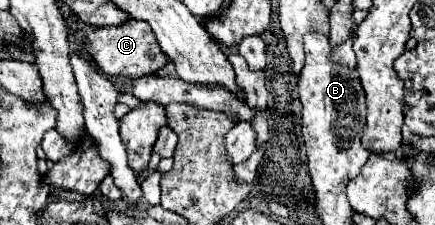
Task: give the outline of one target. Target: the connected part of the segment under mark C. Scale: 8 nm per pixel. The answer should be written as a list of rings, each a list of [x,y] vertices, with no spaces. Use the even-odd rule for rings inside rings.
[[[129,19],[123,25],[95,29],[87,37],[87,51],[105,75],[119,75],[129,79],[151,75],[169,63],[169,57],[165,57],[165,53],[157,45],[157,39],[153,37],[149,25],[137,19]]]

